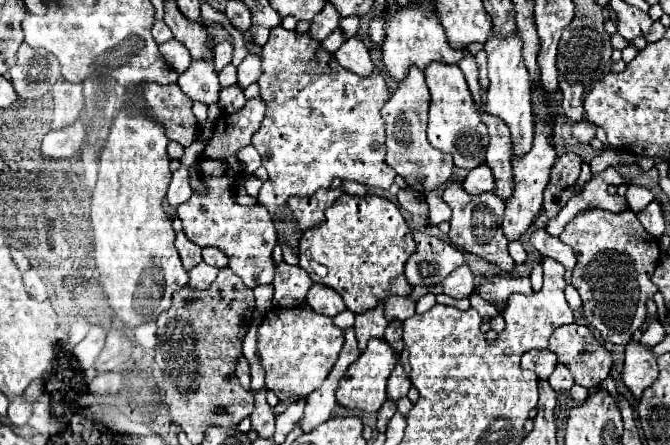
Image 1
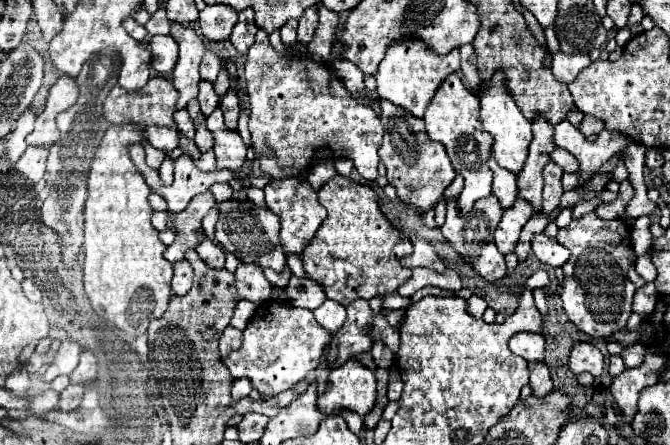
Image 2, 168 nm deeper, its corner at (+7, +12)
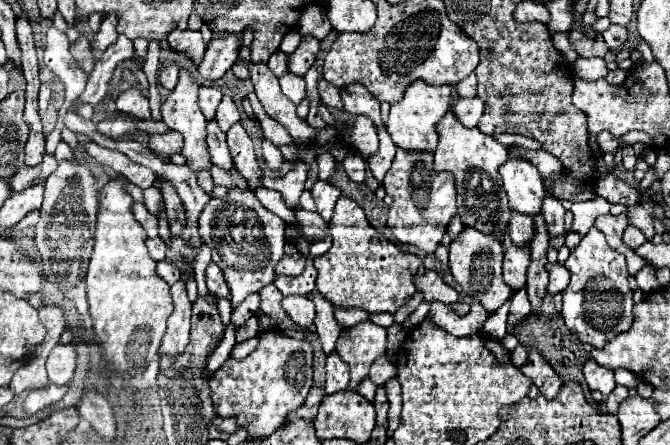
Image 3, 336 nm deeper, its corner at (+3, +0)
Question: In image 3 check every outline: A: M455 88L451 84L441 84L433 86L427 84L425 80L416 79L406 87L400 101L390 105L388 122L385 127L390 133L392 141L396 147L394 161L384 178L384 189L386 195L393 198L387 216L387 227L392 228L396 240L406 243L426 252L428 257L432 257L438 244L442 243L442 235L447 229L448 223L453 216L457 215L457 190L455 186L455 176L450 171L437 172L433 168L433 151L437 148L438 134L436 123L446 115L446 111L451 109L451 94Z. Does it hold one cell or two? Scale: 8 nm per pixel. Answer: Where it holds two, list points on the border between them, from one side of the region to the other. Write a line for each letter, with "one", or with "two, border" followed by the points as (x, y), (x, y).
A: two, border (397, 147), (415, 149), (432, 151)

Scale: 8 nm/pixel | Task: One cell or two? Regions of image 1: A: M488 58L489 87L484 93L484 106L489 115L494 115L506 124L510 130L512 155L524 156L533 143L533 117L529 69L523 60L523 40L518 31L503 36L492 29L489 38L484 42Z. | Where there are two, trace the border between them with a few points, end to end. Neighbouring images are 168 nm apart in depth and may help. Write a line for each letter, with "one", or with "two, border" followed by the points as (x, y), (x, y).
A: one

